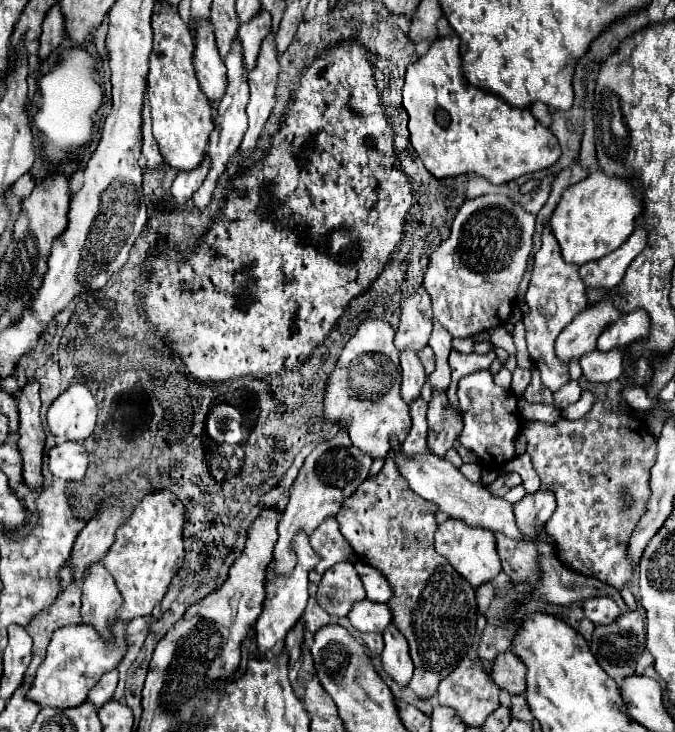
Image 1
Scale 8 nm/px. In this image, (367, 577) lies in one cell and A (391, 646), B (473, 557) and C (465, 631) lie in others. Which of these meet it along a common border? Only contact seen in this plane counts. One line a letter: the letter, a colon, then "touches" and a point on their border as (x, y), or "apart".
A: apart
B: apart
C: touches (382, 576)

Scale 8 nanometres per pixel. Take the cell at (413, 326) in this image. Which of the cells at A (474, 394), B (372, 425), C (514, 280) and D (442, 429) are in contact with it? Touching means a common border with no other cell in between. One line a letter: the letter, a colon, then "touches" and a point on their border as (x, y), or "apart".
A: apart
B: touches (394, 343)
C: touches (430, 300)
D: apart

